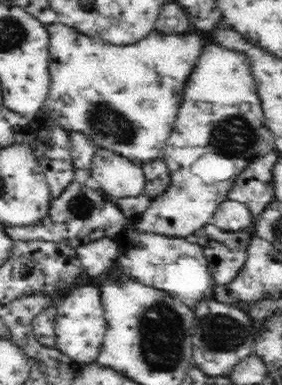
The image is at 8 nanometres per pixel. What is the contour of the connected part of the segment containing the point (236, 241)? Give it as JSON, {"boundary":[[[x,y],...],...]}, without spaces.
{"boundary":[[[212,222],[194,231],[190,238],[201,246],[215,285],[231,283],[247,259],[251,231],[225,231]]]}

